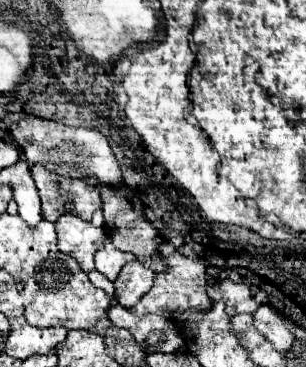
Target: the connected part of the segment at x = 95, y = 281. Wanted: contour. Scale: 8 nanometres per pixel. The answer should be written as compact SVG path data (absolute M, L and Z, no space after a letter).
M93 270L93 272L89 272L87 274L89 276L89 282L93 284L93 286L97 286L97 288L101 288L101 290L105 290L111 298L113 298L113 284L101 274L101 272L97 272L97 270Z

